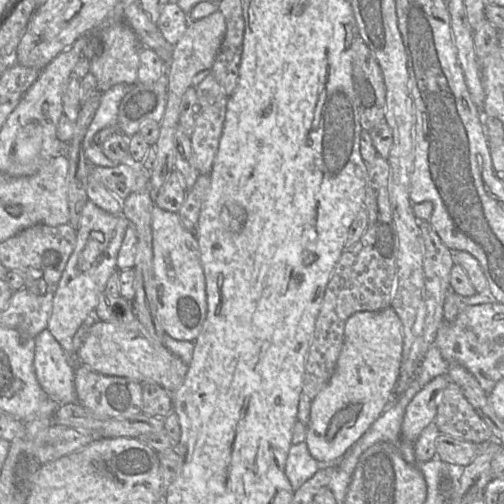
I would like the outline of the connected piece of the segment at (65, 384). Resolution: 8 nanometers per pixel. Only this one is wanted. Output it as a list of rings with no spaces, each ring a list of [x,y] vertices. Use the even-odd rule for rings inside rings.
[[[48,328],[35,337],[34,371],[47,398],[59,406],[77,403],[75,371]]]

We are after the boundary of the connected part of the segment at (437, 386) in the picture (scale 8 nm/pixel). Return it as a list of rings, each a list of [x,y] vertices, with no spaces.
[[[439,375],[422,386],[406,407],[401,425],[401,437],[414,443],[422,430],[434,422],[438,401],[448,382],[447,375]]]

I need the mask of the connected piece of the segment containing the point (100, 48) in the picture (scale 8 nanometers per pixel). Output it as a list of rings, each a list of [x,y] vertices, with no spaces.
[[[123,20],[108,21],[107,24],[94,27],[86,35],[86,44],[82,55],[89,62],[89,71],[97,81],[97,89],[105,92],[116,84],[134,85],[138,82],[139,53],[141,43],[138,36]]]

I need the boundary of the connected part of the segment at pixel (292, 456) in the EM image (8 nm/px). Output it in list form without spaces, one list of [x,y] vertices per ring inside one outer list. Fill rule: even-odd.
[[[305,441],[291,445],[285,464],[285,475],[292,489],[298,490],[320,468],[320,463],[310,454]]]

